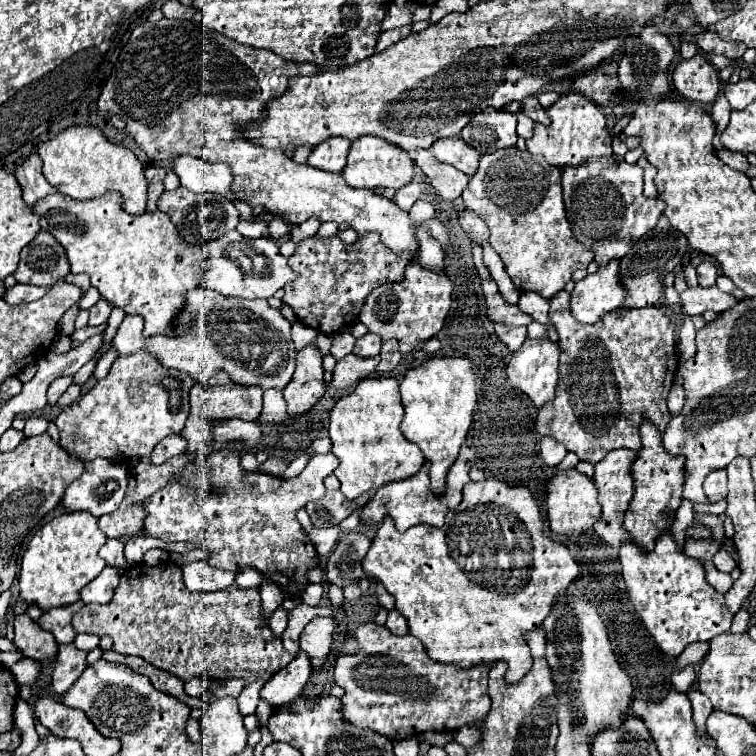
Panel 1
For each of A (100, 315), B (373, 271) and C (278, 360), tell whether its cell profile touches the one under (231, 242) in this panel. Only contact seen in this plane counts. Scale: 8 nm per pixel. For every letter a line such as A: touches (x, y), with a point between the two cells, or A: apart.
A: apart
B: touches (293, 270)
C: touches (233, 296)

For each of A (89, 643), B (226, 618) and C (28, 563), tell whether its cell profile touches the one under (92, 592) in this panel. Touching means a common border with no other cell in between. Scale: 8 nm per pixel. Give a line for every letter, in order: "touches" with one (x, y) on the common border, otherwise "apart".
A: apart
B: touches (111, 597)
C: touches (89, 581)

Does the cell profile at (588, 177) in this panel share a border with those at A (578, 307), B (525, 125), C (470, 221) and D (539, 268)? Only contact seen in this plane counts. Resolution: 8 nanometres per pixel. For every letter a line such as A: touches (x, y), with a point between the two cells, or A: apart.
A: touches (608, 262)
B: apart
C: apart
D: touches (569, 221)

